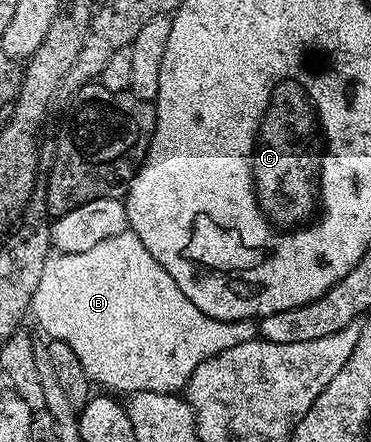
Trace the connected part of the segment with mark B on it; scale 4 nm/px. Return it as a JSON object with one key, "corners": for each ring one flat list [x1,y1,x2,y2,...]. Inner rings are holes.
{"corners":[[130,229,86,249,86,253,66,255,59,261,61,263,52,261,45,266,32,294,31,314,36,314,49,340,70,345,70,349,78,353,89,380,96,382,97,379,116,391,179,392,187,388,188,378,198,365,202,365,202,361,257,338,258,327,251,319,222,321,206,317,206,313,202,313,202,309,198,309,198,305,178,289,174,277,170,277,154,257,150,257,146,245,142,245]]}

